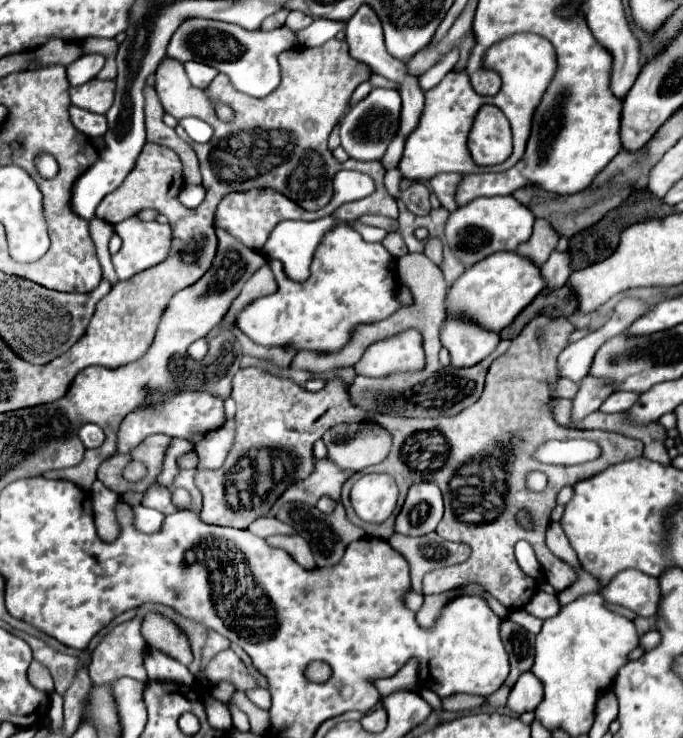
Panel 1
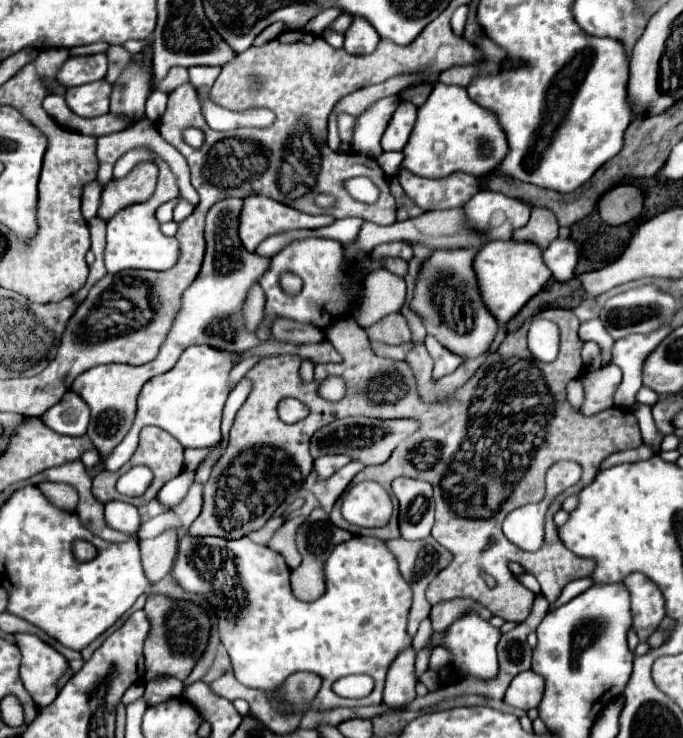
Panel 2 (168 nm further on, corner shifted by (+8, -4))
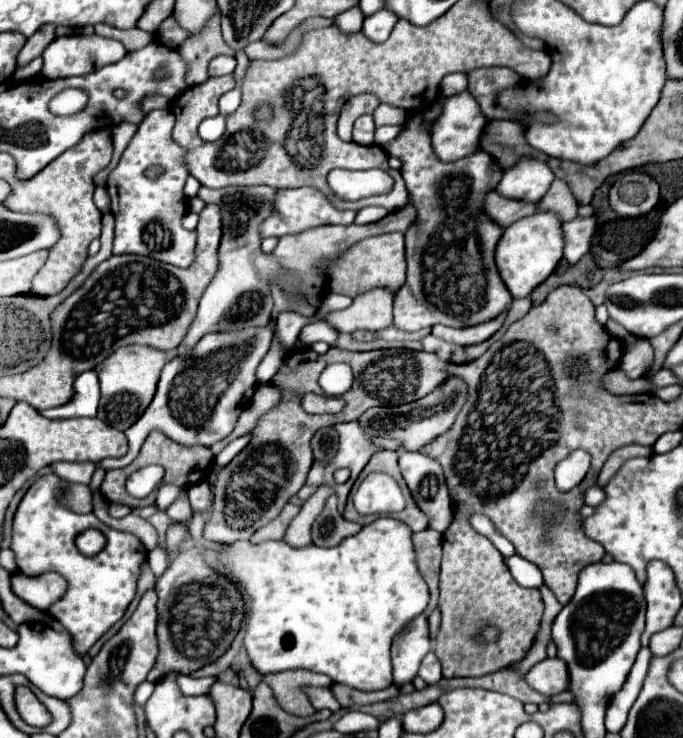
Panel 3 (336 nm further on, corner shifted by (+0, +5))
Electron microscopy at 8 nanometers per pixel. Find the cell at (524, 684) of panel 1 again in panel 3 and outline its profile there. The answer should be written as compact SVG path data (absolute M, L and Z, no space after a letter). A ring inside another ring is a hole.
M547 657L527 673L527 683L543 695L557 695L561 691L567 691L569 689L567 665L559 657L553 659Z

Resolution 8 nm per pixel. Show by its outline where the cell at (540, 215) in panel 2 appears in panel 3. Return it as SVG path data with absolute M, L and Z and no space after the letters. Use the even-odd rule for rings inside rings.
M555 179L551 189L545 193L545 197L539 201L541 211L555 211L563 221L571 221L577 217L577 199L571 193L569 185L563 179Z

